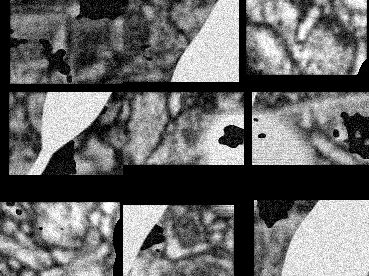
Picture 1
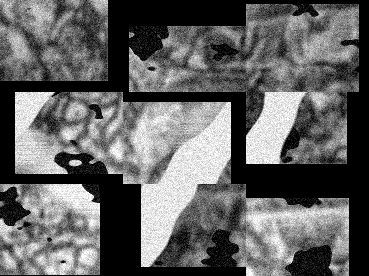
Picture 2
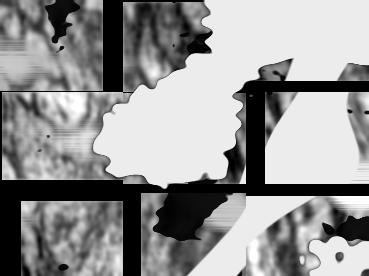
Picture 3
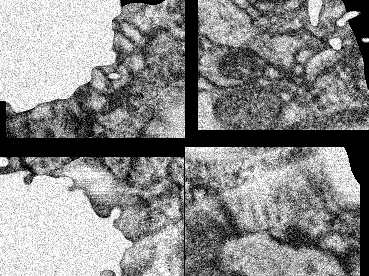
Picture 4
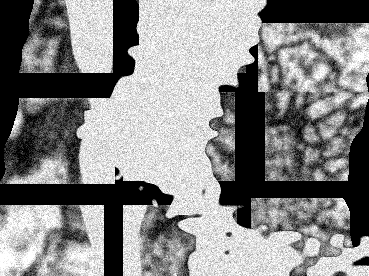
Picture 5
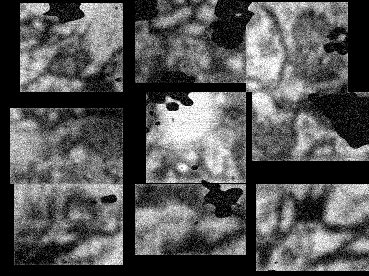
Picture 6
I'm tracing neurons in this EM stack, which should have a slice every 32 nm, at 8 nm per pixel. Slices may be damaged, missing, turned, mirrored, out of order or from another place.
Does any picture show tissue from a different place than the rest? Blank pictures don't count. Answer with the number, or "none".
3

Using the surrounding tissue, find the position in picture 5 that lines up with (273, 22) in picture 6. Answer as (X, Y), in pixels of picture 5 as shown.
(328, 64)

